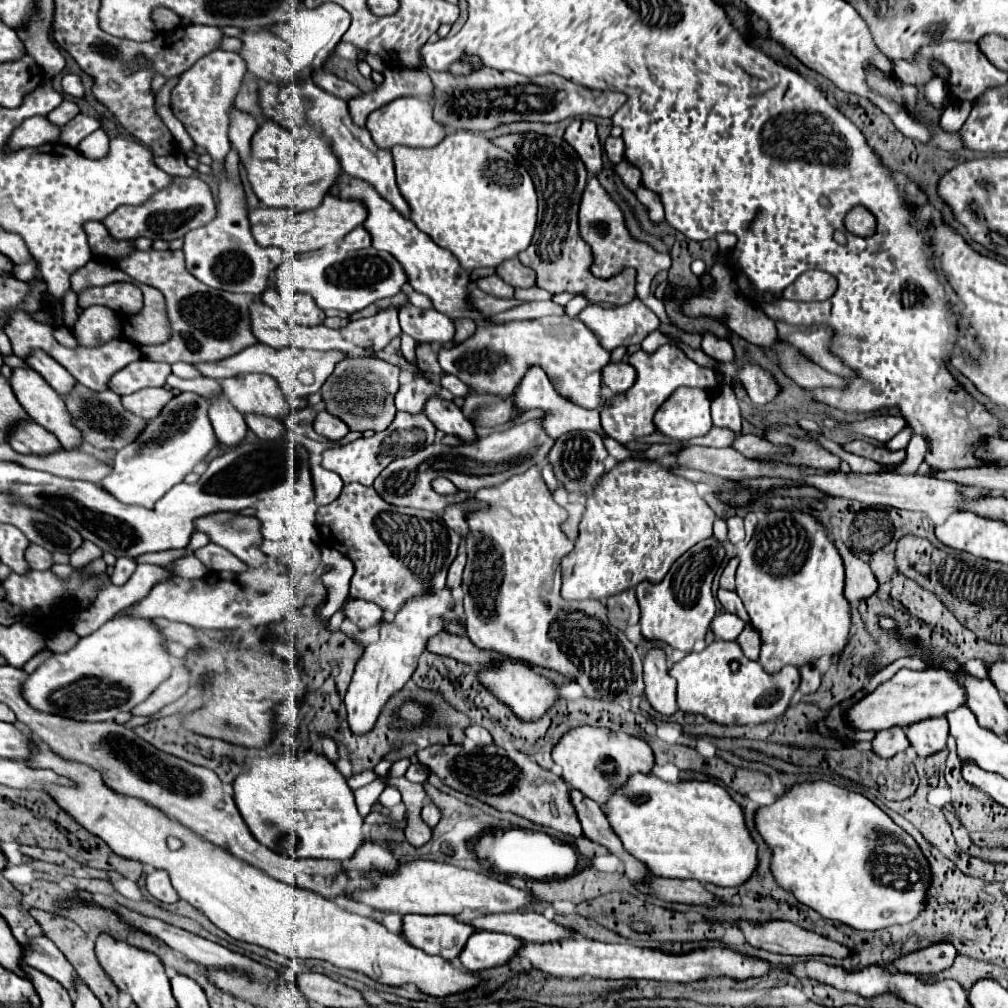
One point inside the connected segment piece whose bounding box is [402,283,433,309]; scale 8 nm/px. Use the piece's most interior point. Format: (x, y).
(414, 298)

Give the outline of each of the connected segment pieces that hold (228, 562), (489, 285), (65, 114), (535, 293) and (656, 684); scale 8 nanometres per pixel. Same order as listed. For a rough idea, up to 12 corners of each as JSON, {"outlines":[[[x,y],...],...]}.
{"outlines":[[[209,543],[195,551],[211,571],[243,573],[249,567]],[[497,275],[477,281],[477,287],[493,297],[511,299],[509,287]],[[63,101],[47,115],[53,125],[63,127],[77,113],[79,107]],[[539,287],[516,288],[519,301],[545,301],[551,293]],[[663,649],[645,657],[645,697],[657,713],[679,709]]]}

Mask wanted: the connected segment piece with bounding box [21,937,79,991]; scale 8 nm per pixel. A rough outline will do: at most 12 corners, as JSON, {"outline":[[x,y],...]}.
{"outline":[[33,937],[21,959],[73,991],[79,979],[65,955]]}

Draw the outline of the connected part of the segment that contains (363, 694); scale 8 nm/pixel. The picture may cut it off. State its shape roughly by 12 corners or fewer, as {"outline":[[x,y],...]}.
{"outline":[[451,591],[411,599],[381,623],[345,695],[367,735],[411,679],[409,657],[459,619]]}

